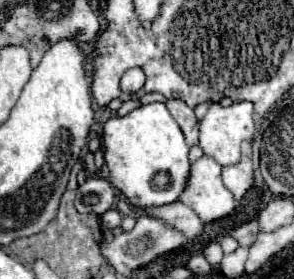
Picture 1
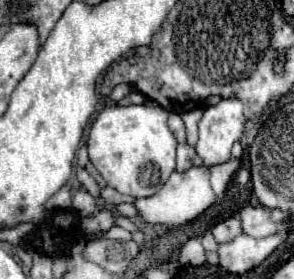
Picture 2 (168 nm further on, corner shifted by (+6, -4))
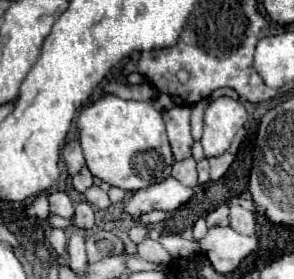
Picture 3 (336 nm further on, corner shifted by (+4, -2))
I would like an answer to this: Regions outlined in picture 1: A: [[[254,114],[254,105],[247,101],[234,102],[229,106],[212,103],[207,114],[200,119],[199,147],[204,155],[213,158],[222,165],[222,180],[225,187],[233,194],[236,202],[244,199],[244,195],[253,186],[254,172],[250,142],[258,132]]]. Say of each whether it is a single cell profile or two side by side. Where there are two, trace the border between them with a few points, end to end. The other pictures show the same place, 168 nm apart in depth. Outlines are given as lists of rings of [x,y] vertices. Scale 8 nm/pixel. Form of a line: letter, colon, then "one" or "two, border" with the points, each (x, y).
A: two, border (249, 142), (246, 141), (241, 146), (241, 155), (237, 162), (222, 166)

